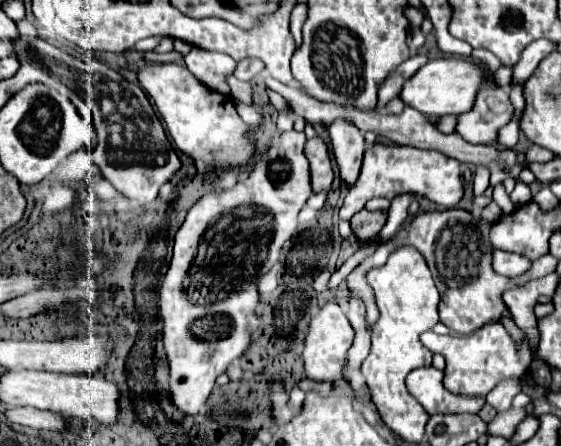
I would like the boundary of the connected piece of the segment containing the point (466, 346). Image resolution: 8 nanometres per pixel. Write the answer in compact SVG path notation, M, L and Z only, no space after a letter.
M490 322L470 336L438 336L432 330L420 336L422 344L446 360L444 386L454 394L486 396L502 378L520 378L532 358L528 344L516 346L502 322Z

